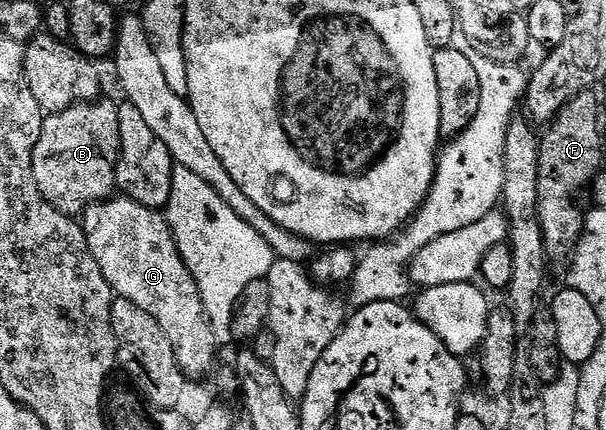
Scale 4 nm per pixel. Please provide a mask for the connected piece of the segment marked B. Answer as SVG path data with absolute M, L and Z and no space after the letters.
M103 98L96 102L75 103L62 112L50 115L41 125L41 137L33 147L35 186L39 186L39 194L43 194L45 202L67 218L80 217L86 208L114 195L117 188L117 157L121 151L117 110L116 103Z

